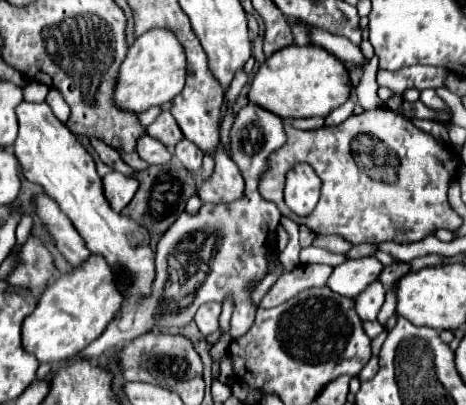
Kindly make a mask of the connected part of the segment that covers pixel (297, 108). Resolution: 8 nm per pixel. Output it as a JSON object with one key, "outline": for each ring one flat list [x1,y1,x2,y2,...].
{"outline":[[289,45,273,53,257,69,251,89,247,93,249,103,255,103,283,119,299,117,327,117,335,107,343,105,349,99,351,87,347,69,343,63,317,45]]}

